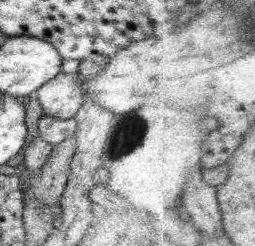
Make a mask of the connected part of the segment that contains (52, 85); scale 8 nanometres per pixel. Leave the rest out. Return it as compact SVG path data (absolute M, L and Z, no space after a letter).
M59 72L48 83L45 83L37 90L37 98L41 104L43 115L59 118L62 120L71 119L84 106L85 97L78 72Z

